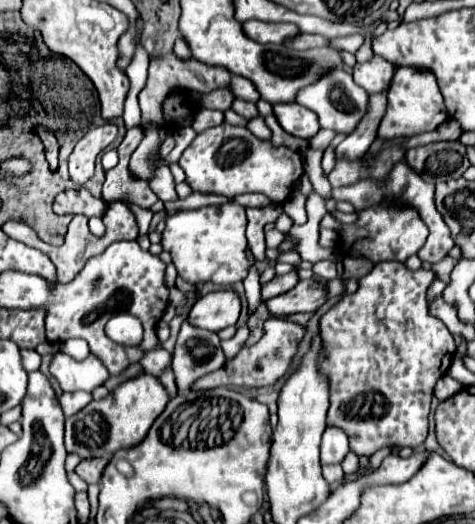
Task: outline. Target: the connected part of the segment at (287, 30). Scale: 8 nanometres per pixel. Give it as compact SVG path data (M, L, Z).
M248 20L242 24L244 34L260 44L282 44L286 38L298 34L298 26L294 24L270 24L270 22L258 22Z

